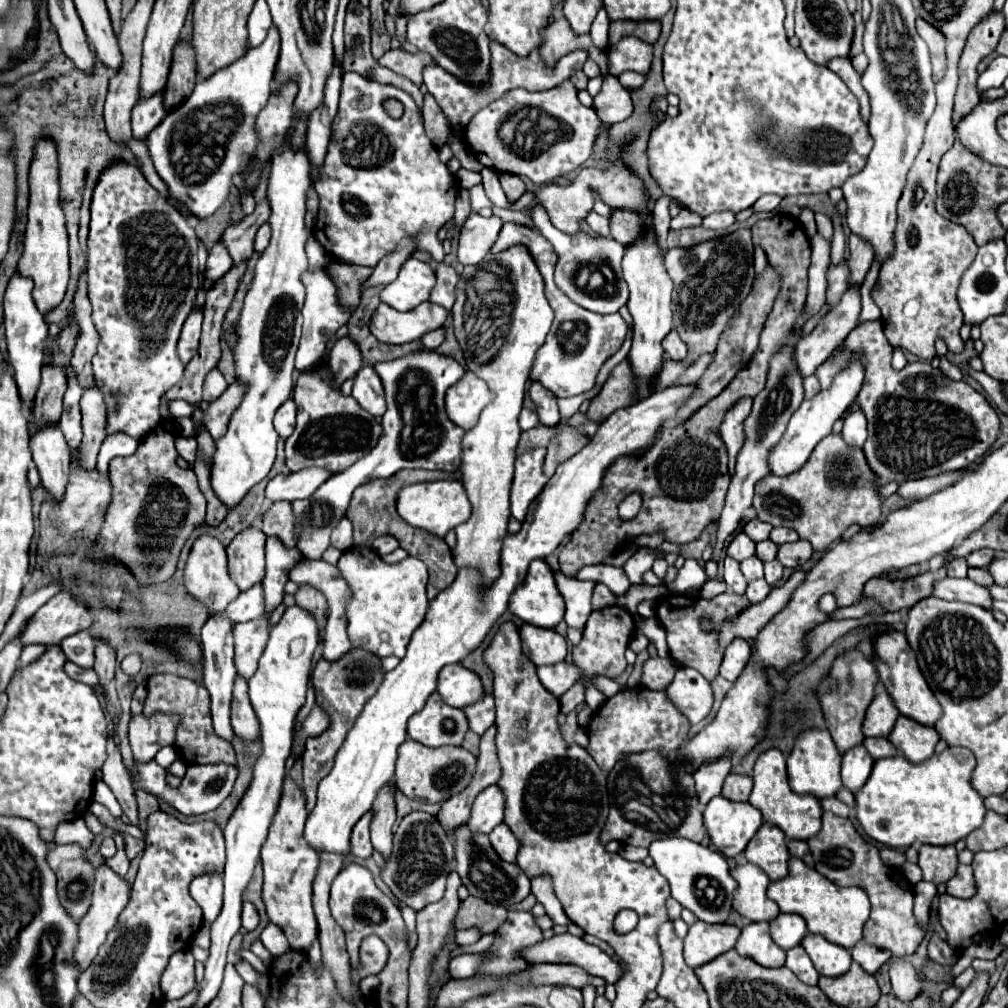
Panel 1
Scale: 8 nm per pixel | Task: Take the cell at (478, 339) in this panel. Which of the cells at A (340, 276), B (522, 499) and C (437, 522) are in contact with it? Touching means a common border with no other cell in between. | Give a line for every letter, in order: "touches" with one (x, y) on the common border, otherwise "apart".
A: apart
B: touches (510, 486)
C: touches (469, 503)

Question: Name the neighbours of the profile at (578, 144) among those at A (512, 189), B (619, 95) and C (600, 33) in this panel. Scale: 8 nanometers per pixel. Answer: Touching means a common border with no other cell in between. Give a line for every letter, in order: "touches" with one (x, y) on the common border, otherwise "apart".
A: touches (512, 173)
B: touches (597, 116)
C: apart

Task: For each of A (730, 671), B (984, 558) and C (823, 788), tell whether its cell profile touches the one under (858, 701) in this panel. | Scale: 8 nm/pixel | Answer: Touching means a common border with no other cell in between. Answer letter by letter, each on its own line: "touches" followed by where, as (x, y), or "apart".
A: apart
B: apart
C: touches (833, 741)

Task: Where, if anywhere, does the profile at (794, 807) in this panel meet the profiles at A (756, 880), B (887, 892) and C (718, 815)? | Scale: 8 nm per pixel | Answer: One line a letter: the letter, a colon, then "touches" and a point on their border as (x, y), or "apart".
A: apart
B: touches (820, 827)
C: touches (757, 809)

